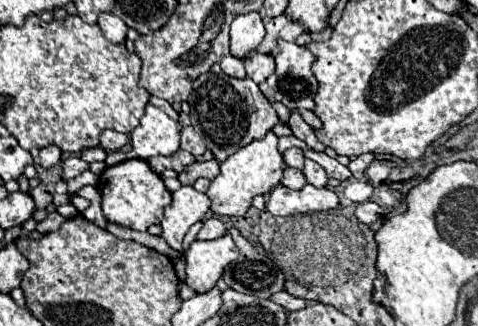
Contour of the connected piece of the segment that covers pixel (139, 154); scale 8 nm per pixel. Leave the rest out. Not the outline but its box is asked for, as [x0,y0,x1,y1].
[107,105,179,165]

